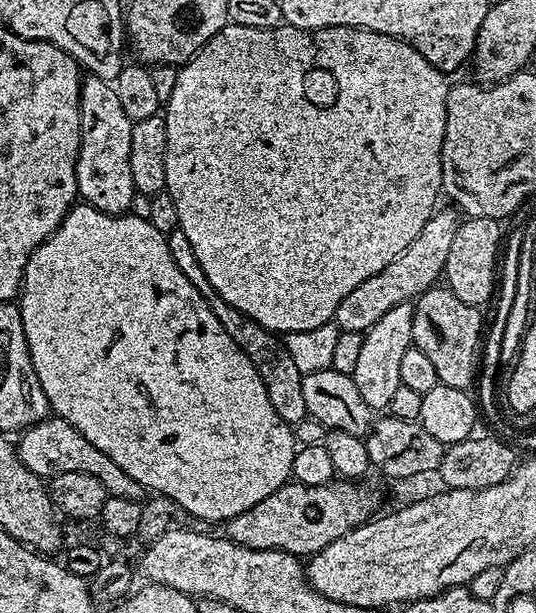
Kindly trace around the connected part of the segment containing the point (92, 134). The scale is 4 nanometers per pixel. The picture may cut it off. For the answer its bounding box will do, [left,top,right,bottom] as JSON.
[76,74,138,216]

